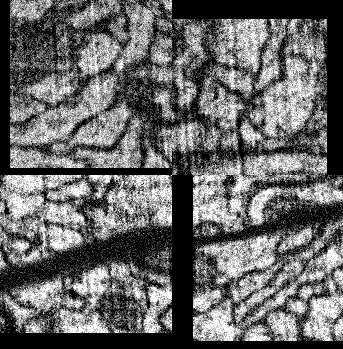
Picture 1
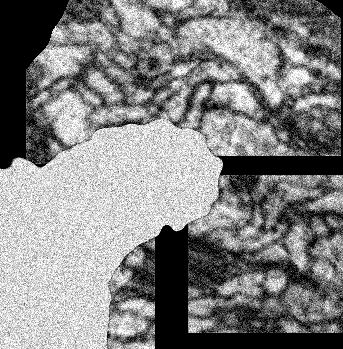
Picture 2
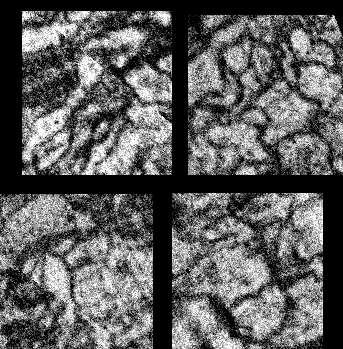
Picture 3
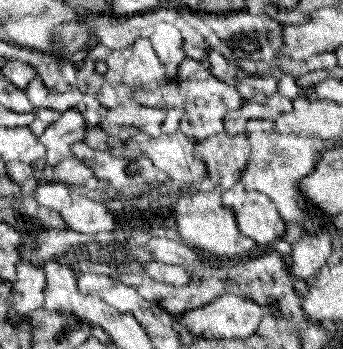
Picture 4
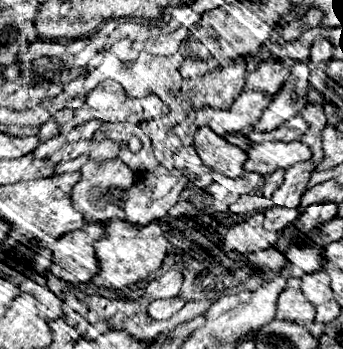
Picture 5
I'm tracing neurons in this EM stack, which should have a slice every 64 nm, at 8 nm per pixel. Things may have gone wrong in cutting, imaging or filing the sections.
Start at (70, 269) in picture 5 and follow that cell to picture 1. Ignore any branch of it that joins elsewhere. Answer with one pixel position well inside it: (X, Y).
(238, 81)

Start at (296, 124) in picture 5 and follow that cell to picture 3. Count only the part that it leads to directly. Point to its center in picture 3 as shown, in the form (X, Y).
(279, 88)

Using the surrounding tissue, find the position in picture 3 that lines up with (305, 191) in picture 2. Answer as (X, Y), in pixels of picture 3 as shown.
(222, 104)

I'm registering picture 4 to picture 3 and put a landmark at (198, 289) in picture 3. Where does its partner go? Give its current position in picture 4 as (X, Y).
(293, 166)

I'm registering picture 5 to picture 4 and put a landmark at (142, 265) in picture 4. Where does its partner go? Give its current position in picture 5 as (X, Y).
(200, 289)

